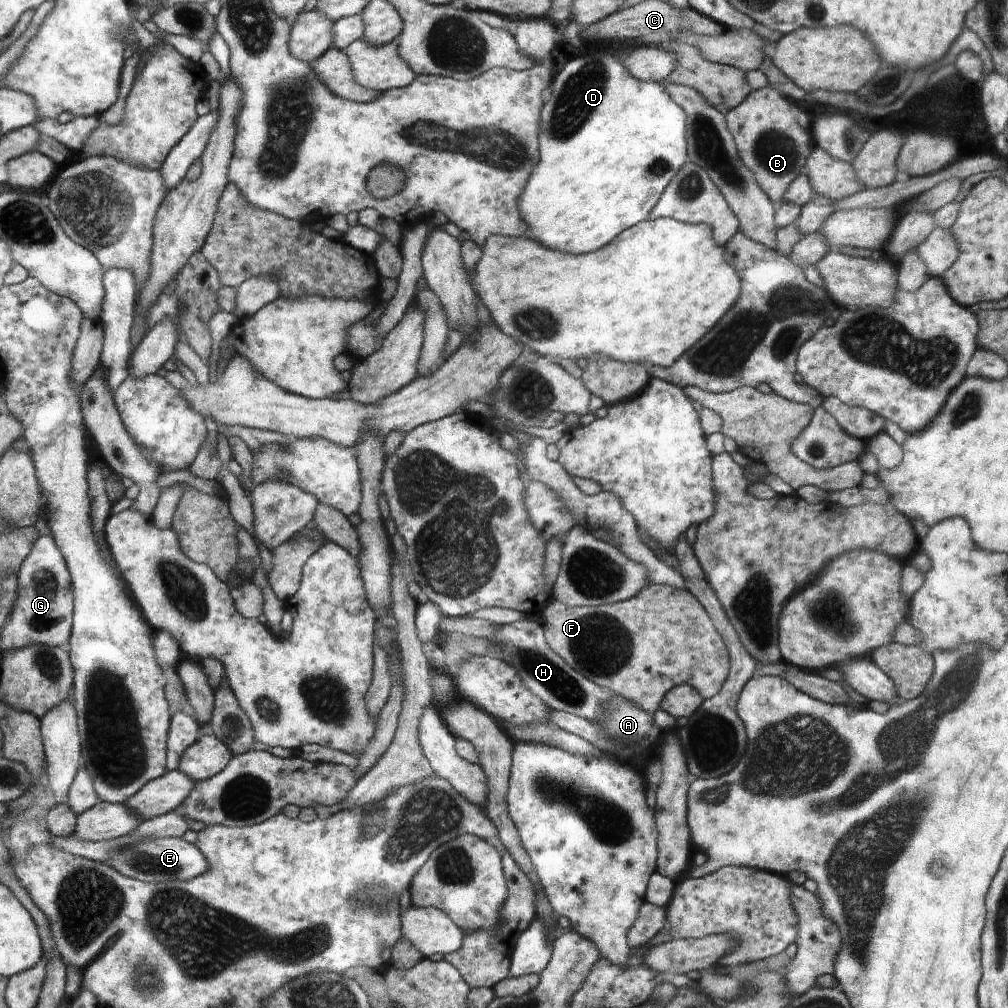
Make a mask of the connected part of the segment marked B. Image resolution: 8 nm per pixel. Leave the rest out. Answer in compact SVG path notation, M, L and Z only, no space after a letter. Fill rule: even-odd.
M770 84L761 89L754 89L738 107L725 114L741 159L753 172L756 182L769 196L775 208L785 201L791 183L806 172L810 154L809 130L800 128L794 118L794 103L790 102L790 99L782 98L778 91Z

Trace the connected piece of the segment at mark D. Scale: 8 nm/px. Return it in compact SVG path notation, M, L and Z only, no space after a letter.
M587 48L580 56L562 57L558 64L554 83L551 84L552 98L548 100L548 108L542 110L542 130L539 132L540 152L539 163L532 171L523 195L519 196L519 213L528 223L530 237L541 242L544 246L571 253L587 253L606 247L627 228L646 221L651 211L657 206L663 192L670 186L671 180L679 174L680 170L691 162L688 146L688 120L686 111L672 100L665 86L656 81L643 81L632 76L616 50Z

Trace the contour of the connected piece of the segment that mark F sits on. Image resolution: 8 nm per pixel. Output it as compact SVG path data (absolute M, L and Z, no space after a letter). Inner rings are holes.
M650 583L647 587L644 587L636 596L631 599L605 604L596 605L590 607L570 607L562 604L559 600L552 599L546 606L544 606L540 612L540 625L543 628L546 642L548 646L574 670L577 670L584 678L589 681L595 682L601 687L607 688L612 694L620 695L627 698L629 701L634 701L644 710L650 714L654 714L658 708L662 707L663 699L666 698L668 692L674 687L678 687L681 684L689 684L693 686L701 696L702 700L711 699L719 694L723 688L724 682L727 680L727 676L731 670L730 650L727 648L726 642L723 640L723 635L720 634L715 627L714 622L711 620L711 616L708 616L703 604L695 597L690 591L686 589L679 589L672 585L661 585Z

